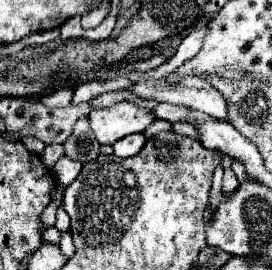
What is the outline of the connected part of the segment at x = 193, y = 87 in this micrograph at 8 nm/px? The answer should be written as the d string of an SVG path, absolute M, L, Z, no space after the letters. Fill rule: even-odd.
M189 76L181 80L181 86L165 86L163 80L141 80L131 84L129 92L139 98L153 98L157 102L181 104L199 112L205 112L217 120L227 118L227 102L221 92L207 80L199 76Z

